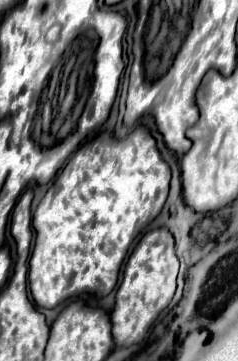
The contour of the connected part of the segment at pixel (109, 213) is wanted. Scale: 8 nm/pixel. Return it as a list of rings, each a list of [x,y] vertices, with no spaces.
[[[137,126],[123,140],[101,132],[85,142],[33,212],[35,246],[27,278],[35,304],[55,308],[79,294],[107,296],[117,284],[129,244],[161,212],[169,180],[171,170],[145,126]]]

